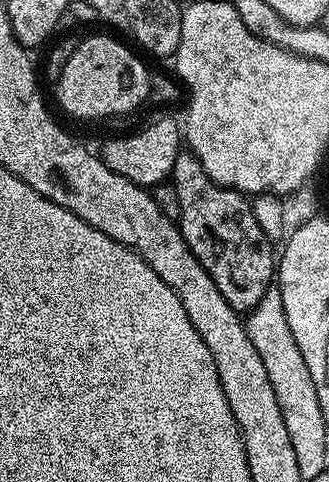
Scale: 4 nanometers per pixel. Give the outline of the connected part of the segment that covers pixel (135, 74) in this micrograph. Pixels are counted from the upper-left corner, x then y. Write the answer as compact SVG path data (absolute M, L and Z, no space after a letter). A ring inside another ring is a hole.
M90 35L86 40L81 43L81 41L75 42L74 52L72 53L72 57L68 57L68 62L64 64L64 69L60 73L60 77L53 84L54 87L54 95L58 98L58 103L63 107L64 110L67 111L68 114L71 115L74 119L110 119L113 115L130 115L134 110L137 109L138 106L141 105L142 102L145 101L146 98L151 98L152 95L152 75L150 79L150 71L148 68L142 64L143 56L141 54L133 55L132 52L129 51L128 48L125 47L124 44L121 43L118 39L113 39L110 35Z

